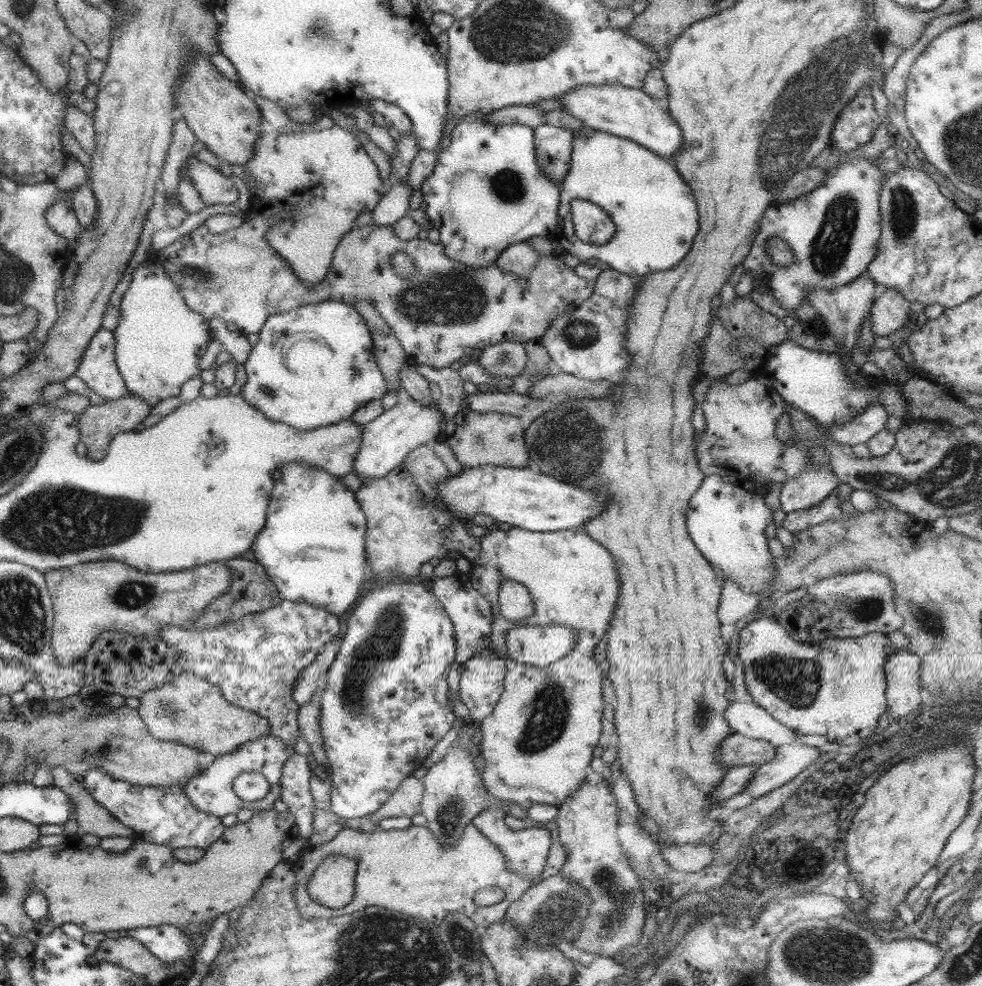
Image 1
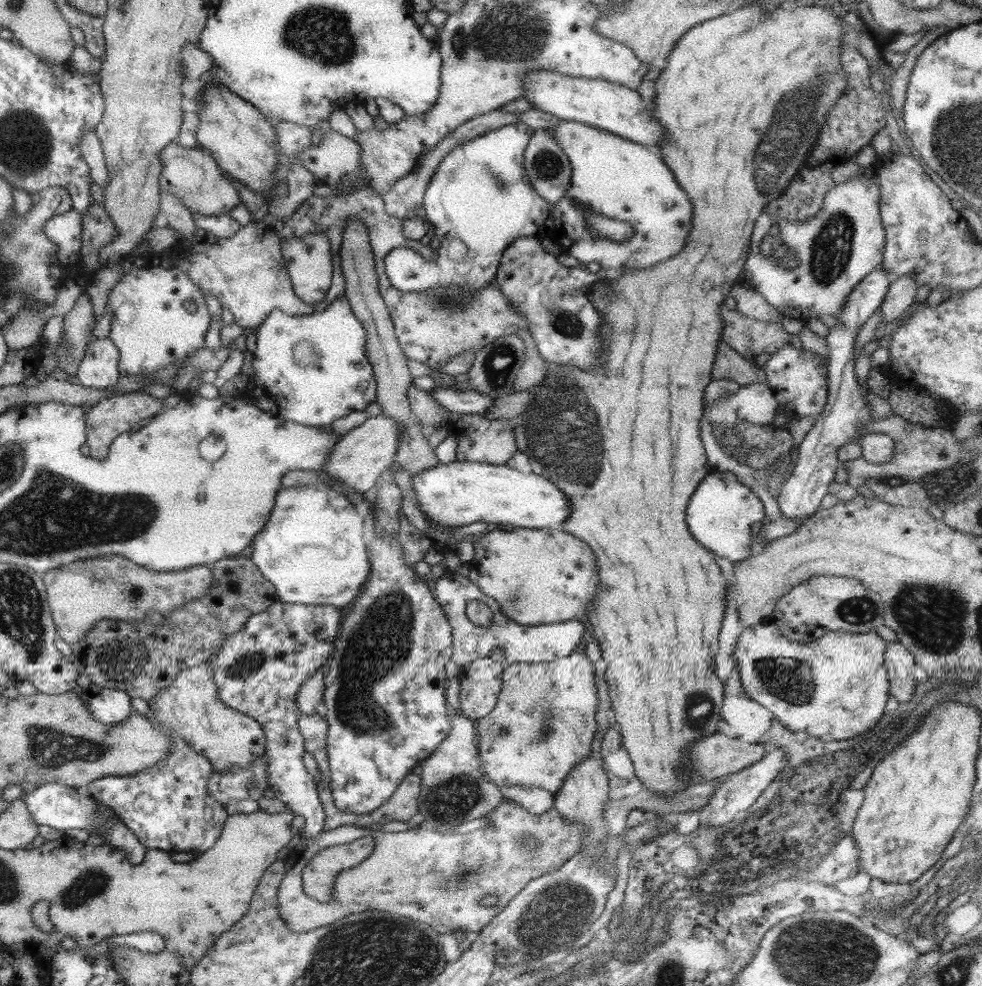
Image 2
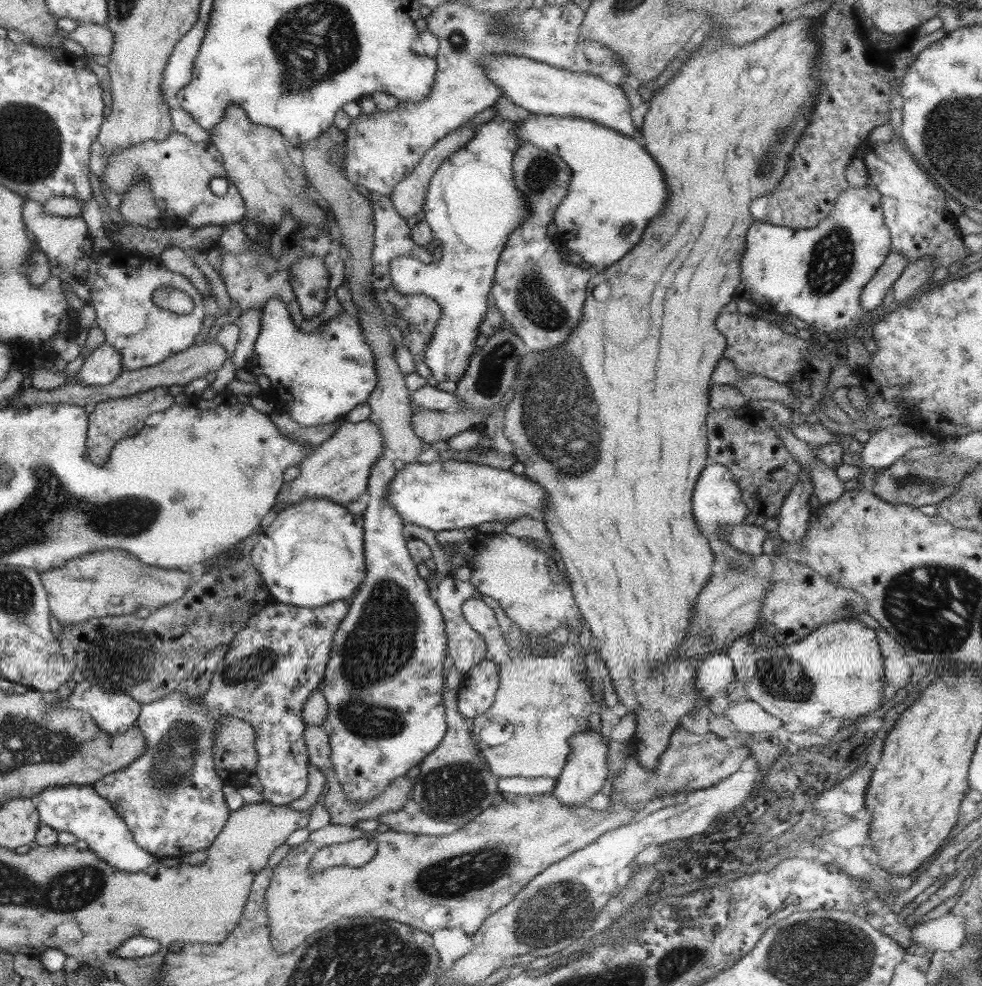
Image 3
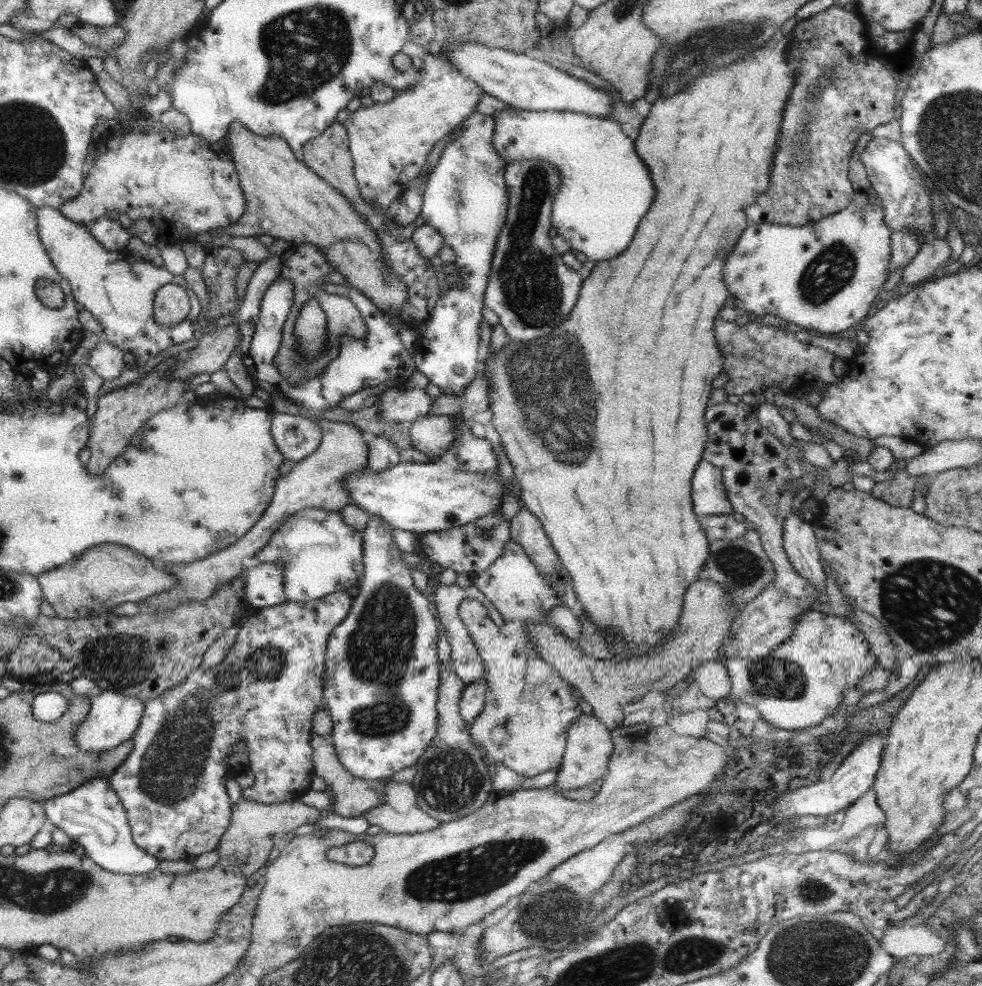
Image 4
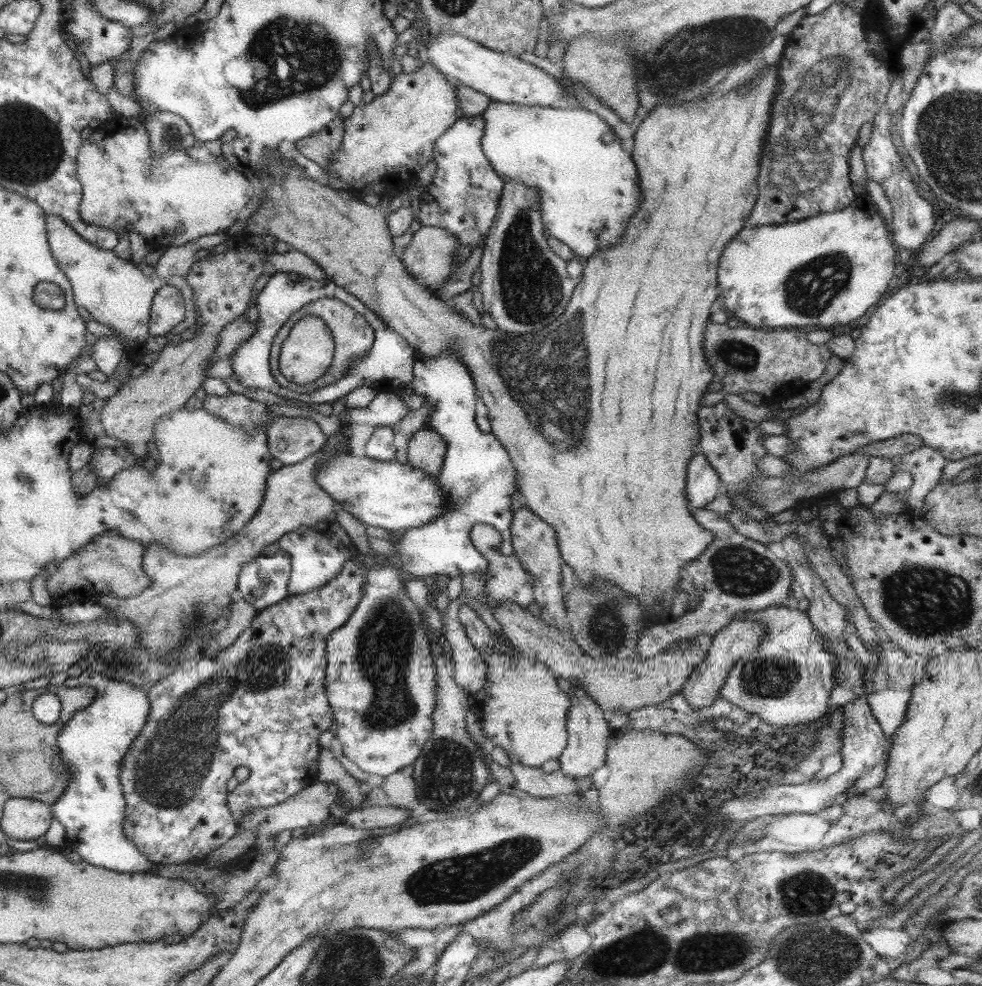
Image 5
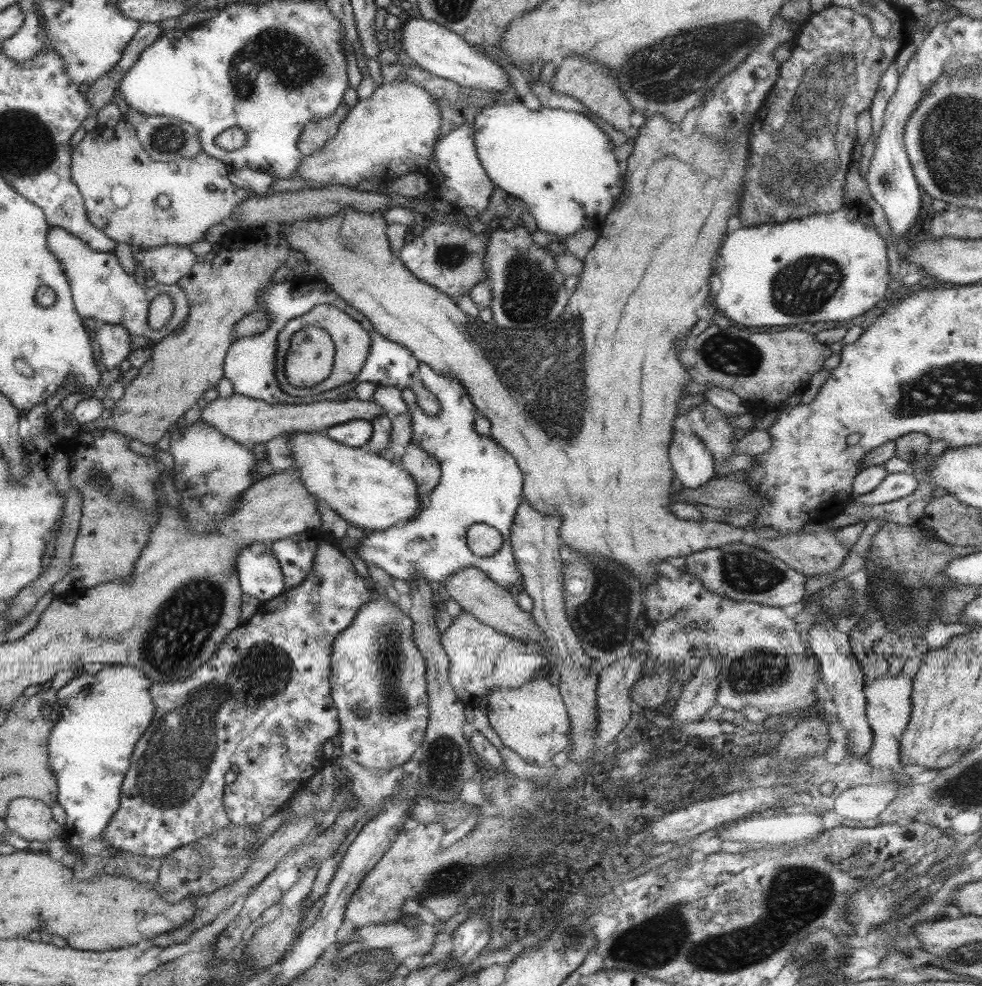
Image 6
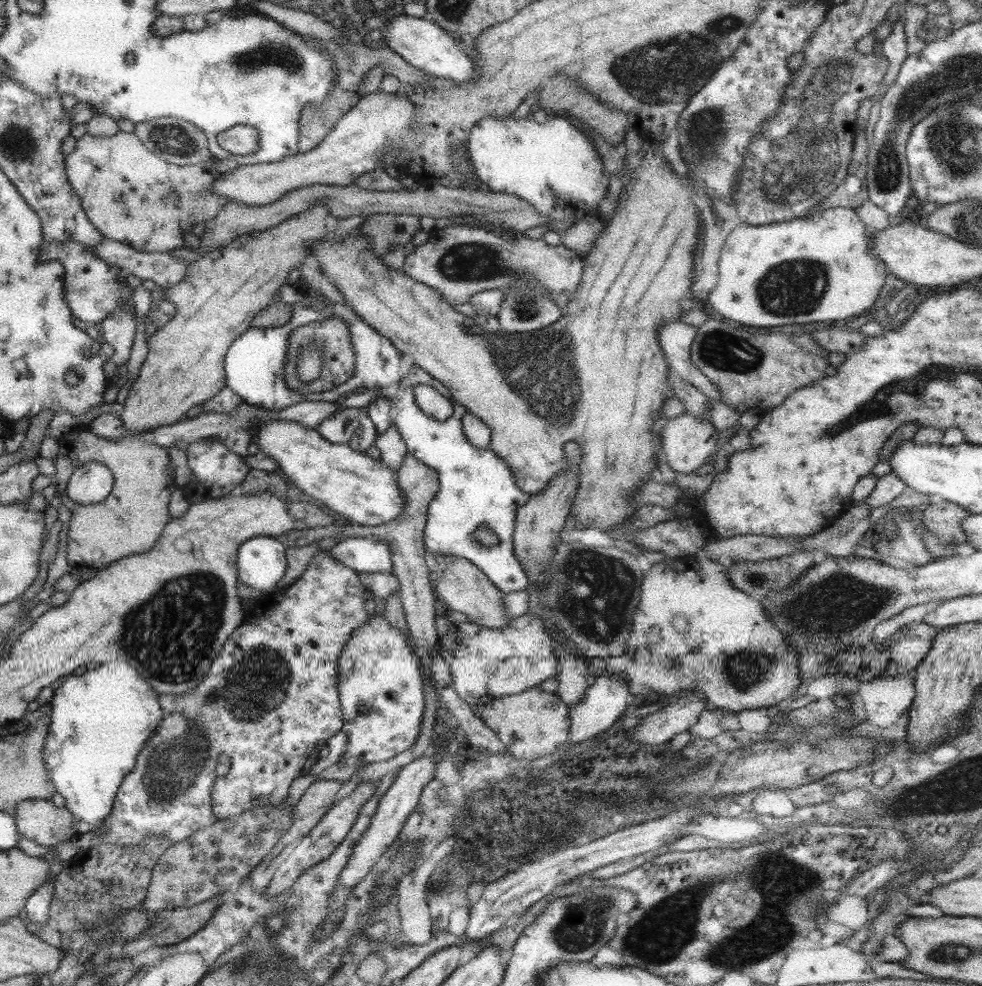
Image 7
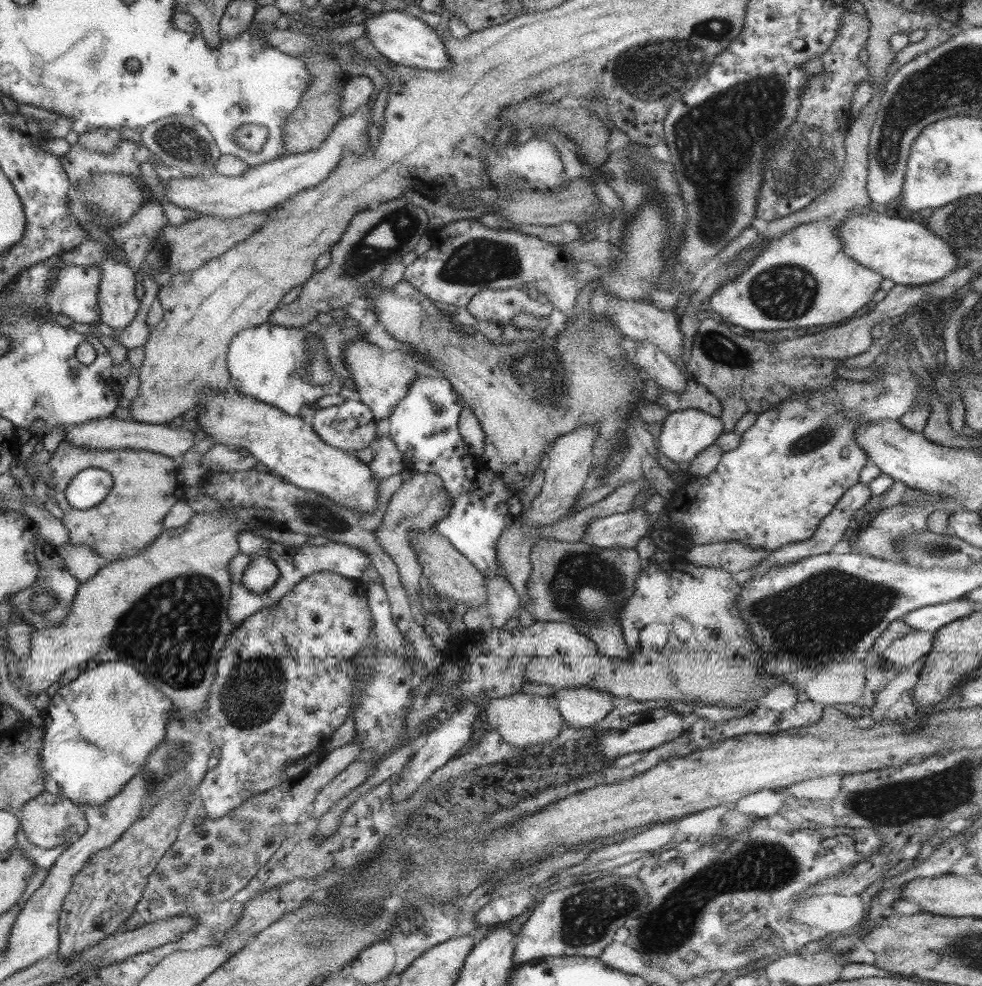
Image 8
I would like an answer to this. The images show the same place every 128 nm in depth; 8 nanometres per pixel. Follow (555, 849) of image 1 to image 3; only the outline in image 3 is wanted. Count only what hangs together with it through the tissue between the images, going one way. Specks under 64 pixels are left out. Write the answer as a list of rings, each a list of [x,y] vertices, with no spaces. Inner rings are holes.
[[[680,726],[672,732],[668,748],[666,748],[666,750],[662,752],[662,756],[658,758],[658,768],[656,768],[656,770],[646,770],[646,768],[642,768],[642,766],[640,766],[640,762],[638,762],[638,758],[636,758],[636,739],[634,737],[630,740],[630,742],[628,742],[628,744],[619,744],[616,740],[611,739],[607,743],[608,748],[610,748],[608,749],[608,762],[612,762],[614,756],[622,755],[622,753],[626,753],[626,756],[624,756],[624,768],[615,774],[611,773],[611,778],[609,779],[608,787],[606,789],[606,792],[610,796],[610,808],[608,808],[608,810],[600,812],[598,810],[589,809],[586,806],[564,806],[564,804],[560,804],[560,802],[558,802],[558,798],[556,798],[554,794],[546,794],[546,796],[542,796],[542,798],[524,798],[524,796],[514,796],[514,794],[498,792],[498,794],[494,797],[493,804],[490,805],[488,809],[482,810],[476,818],[472,818],[470,822],[466,822],[466,825],[463,825],[462,829],[451,834],[443,835],[442,837],[436,837],[428,834],[401,833],[392,830],[388,830],[386,832],[379,832],[376,830],[374,834],[372,834],[372,838],[377,842],[376,854],[372,857],[370,862],[361,867],[352,868],[350,866],[332,866],[332,868],[322,870],[320,874],[316,874],[316,872],[314,872],[314,874],[310,874],[310,872],[308,872],[308,865],[310,865],[312,857],[314,857],[314,854],[320,850],[321,846],[350,842],[351,840],[362,838],[363,833],[363,831],[356,829],[353,826],[336,825],[332,823],[323,826],[320,830],[314,830],[314,832],[310,832],[305,843],[291,847],[282,861],[274,867],[274,878],[272,878],[271,886],[268,886],[268,889],[266,889],[263,894],[263,902],[266,903],[266,911],[268,911],[268,925],[270,925],[271,942],[277,952],[281,952],[281,954],[289,954],[294,948],[301,946],[305,942],[307,936],[328,927],[329,924],[338,922],[339,919],[364,917],[366,915],[376,918],[390,918],[390,920],[398,920],[398,922],[406,922],[406,924],[416,926],[416,928],[420,928],[420,930],[426,930],[426,932],[430,932],[430,934],[442,928],[460,929],[468,934],[474,934],[480,928],[480,925],[485,922],[486,917],[489,917],[499,908],[502,908],[509,902],[512,902],[512,899],[517,896],[518,892],[520,892],[524,886],[526,886],[535,876],[538,876],[538,874],[540,874],[545,868],[548,868],[555,862],[560,862],[563,858],[566,858],[566,856],[570,856],[573,852],[586,847],[586,845],[594,842],[596,838],[602,836],[602,834],[606,833],[606,831],[616,829],[620,827],[620,825],[632,822],[636,813],[643,809],[648,802],[654,800],[655,798],[660,798],[662,795],[670,795],[672,793],[688,793],[690,791],[708,788],[721,780],[724,780],[724,778],[730,776],[731,774],[734,774],[734,772],[736,772],[736,770],[744,764],[744,760],[754,757],[754,748],[752,748],[752,750],[748,750],[748,747],[746,746],[726,746],[722,740],[722,737],[718,737],[716,733],[713,733],[710,730],[706,732],[706,734],[699,735],[687,731]]]

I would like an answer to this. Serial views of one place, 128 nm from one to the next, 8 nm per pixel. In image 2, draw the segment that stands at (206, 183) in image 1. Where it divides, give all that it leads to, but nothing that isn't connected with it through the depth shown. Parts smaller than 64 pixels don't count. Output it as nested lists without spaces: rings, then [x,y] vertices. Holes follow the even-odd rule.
[[[175,141],[160,152],[160,159],[162,159],[162,172],[158,180],[160,190],[174,193],[192,214],[198,211],[204,215],[226,215],[230,214],[232,208],[242,203],[240,192],[230,180],[222,176],[212,155],[201,147],[184,148]]]

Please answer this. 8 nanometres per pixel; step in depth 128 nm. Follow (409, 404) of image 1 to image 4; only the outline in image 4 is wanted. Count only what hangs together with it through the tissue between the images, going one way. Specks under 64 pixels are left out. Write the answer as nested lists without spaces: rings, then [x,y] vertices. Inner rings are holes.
[[[322,420],[318,422],[320,430],[320,443],[318,448],[312,454],[302,458],[290,470],[289,474],[281,475],[276,482],[275,492],[272,501],[264,514],[254,524],[251,530],[246,532],[235,544],[220,548],[206,558],[188,562],[184,564],[162,564],[161,566],[168,569],[170,574],[177,578],[176,584],[163,594],[148,598],[140,603],[146,603],[156,609],[160,605],[174,602],[174,604],[185,604],[186,602],[203,602],[213,593],[214,589],[220,583],[226,583],[240,573],[246,570],[245,561],[255,558],[256,553],[266,546],[271,540],[271,535],[282,524],[286,518],[294,515],[306,508],[320,508],[327,511],[340,512],[343,507],[350,503],[349,490],[345,488],[345,481],[354,474],[360,473],[367,468],[369,462],[368,443],[362,437],[360,427],[345,422],[332,422]]]

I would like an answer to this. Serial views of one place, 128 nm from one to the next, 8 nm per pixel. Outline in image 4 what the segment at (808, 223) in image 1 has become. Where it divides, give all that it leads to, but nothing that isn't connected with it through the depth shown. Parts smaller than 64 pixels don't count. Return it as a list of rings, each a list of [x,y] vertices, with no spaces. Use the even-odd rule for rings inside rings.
[[[854,191],[848,206],[816,225],[791,227],[748,222],[740,242],[725,260],[724,283],[730,293],[729,303],[734,309],[742,308],[758,318],[765,314],[780,316],[813,333],[836,335],[844,332],[868,314],[870,304],[874,304],[888,279],[891,232],[884,222],[883,204],[874,198],[874,192],[863,191]]]

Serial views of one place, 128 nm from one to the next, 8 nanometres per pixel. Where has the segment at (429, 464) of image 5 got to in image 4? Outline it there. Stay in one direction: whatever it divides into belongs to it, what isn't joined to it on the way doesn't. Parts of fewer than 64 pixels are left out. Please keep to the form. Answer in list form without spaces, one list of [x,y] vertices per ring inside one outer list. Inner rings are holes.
[[[422,415],[411,423],[411,446],[428,456],[443,455],[456,438],[456,419],[452,415]]]

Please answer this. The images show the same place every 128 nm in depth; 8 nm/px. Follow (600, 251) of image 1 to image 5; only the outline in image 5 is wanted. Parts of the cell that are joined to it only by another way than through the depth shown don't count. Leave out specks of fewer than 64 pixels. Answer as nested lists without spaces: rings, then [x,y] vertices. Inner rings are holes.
[[[492,101],[482,112],[485,121],[482,136],[482,152],[492,165],[494,172],[503,181],[520,180],[528,186],[538,186],[542,190],[542,221],[550,236],[558,238],[567,244],[577,256],[586,260],[614,244],[618,245],[620,238],[626,232],[630,216],[638,212],[642,189],[638,167],[630,152],[622,146],[622,141],[607,124],[595,114],[581,106],[542,107],[522,106],[522,104],[506,104]]]

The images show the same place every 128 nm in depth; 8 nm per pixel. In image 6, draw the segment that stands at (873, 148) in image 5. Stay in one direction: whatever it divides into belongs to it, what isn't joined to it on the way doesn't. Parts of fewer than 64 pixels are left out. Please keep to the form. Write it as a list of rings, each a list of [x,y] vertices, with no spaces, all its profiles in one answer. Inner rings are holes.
[[[894,62],[888,66],[886,72],[881,76],[876,96],[869,108],[874,140],[878,139],[880,132],[883,130],[886,106],[898,86],[898,82],[899,72],[896,70],[896,62]]]

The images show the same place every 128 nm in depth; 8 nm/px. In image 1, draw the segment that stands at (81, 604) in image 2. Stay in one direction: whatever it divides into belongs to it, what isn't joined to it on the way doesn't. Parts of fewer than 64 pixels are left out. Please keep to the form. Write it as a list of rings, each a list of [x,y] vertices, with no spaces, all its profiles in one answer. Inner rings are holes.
[[[92,561],[50,569],[43,575],[53,603],[50,648],[58,666],[75,666],[104,630],[160,638],[164,626],[186,627],[192,620],[200,618],[215,599],[226,595],[232,582],[232,570],[224,562],[200,566],[200,572],[198,568],[192,568],[184,570],[184,574],[142,574],[124,562]]]

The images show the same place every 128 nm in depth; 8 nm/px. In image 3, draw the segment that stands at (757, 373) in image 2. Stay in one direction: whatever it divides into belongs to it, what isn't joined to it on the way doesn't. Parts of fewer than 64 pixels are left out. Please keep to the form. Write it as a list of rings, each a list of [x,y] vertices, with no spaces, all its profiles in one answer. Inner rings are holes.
[[[722,357],[714,369],[711,382],[736,386],[748,401],[778,400],[791,410],[799,410],[800,402],[794,402],[790,387],[756,373],[742,373],[732,359]]]

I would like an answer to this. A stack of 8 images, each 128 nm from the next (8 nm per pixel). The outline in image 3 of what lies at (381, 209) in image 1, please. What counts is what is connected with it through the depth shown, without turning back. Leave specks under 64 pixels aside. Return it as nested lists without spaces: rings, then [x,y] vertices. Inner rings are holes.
[[[478,125],[462,126],[452,130],[424,153],[414,171],[406,175],[402,181],[398,181],[390,193],[390,200],[402,218],[416,216],[423,210],[426,192],[434,172],[450,154],[454,154],[466,142],[473,140],[478,128]]]

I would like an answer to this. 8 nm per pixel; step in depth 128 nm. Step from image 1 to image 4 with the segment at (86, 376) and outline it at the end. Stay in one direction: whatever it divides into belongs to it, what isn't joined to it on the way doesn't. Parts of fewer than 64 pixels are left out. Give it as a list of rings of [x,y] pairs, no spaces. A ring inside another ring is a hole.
[[[103,339],[92,348],[89,365],[100,378],[114,380],[125,370],[123,352]]]

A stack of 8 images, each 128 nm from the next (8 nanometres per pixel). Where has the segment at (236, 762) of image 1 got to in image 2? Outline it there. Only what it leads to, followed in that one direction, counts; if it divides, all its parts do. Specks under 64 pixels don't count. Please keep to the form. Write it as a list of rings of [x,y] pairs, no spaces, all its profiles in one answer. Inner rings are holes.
[[[264,755],[256,757],[248,767],[232,765],[226,771],[214,771],[208,779],[208,796],[226,807],[229,800],[260,800],[270,788],[268,761]]]

